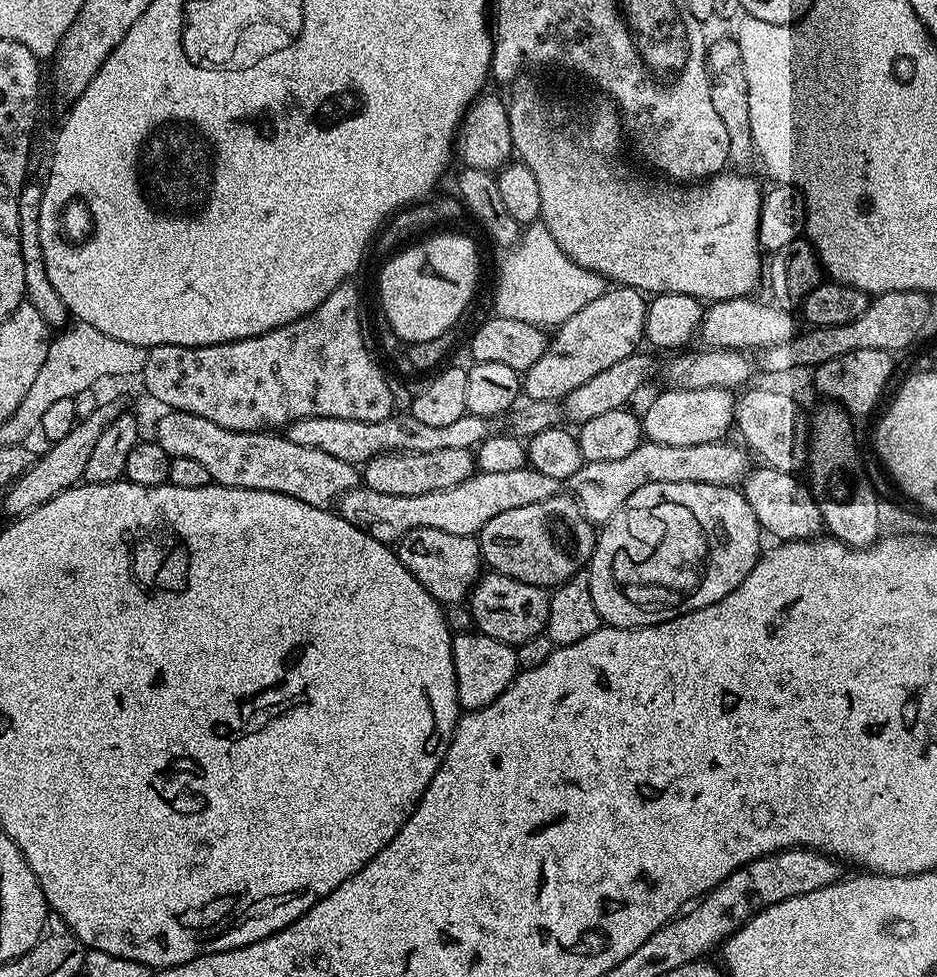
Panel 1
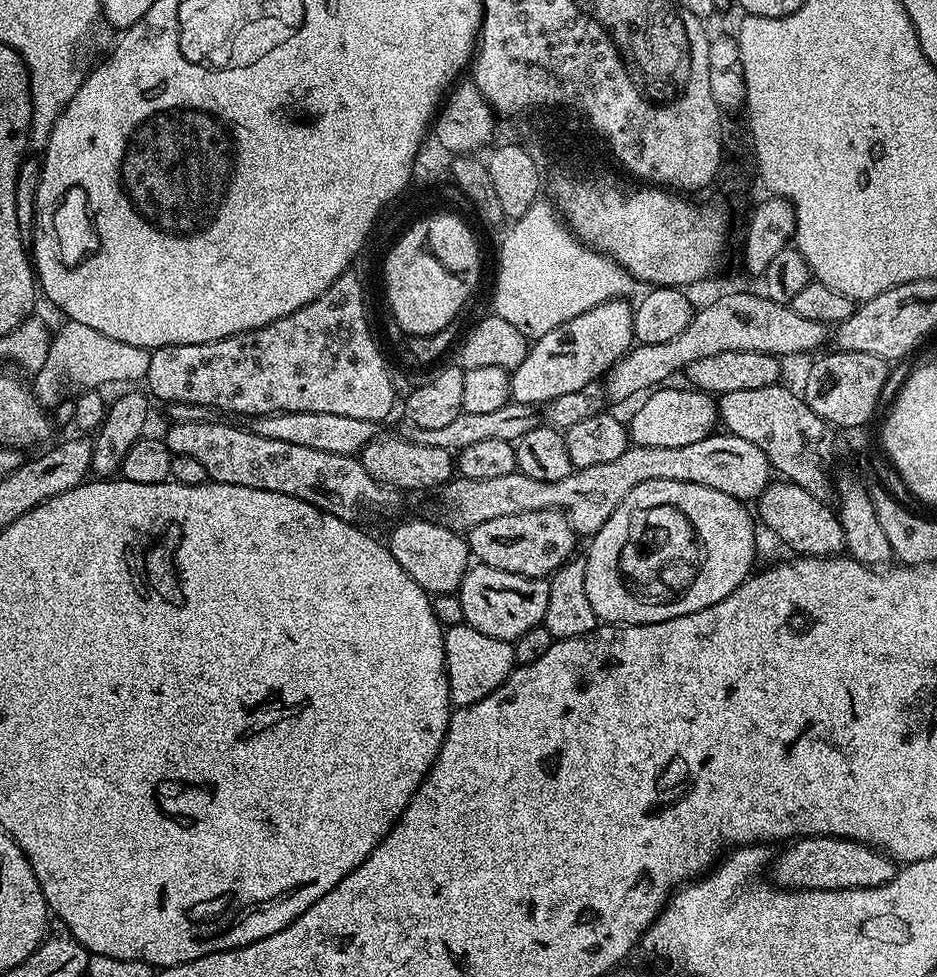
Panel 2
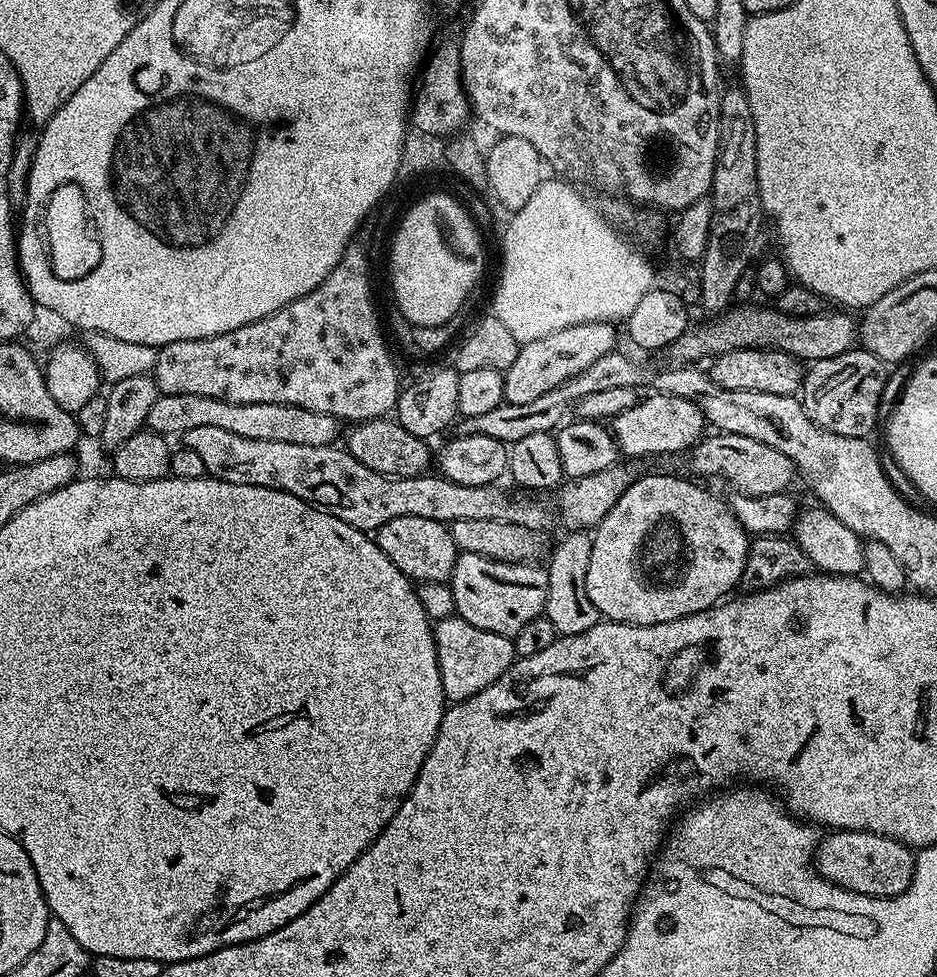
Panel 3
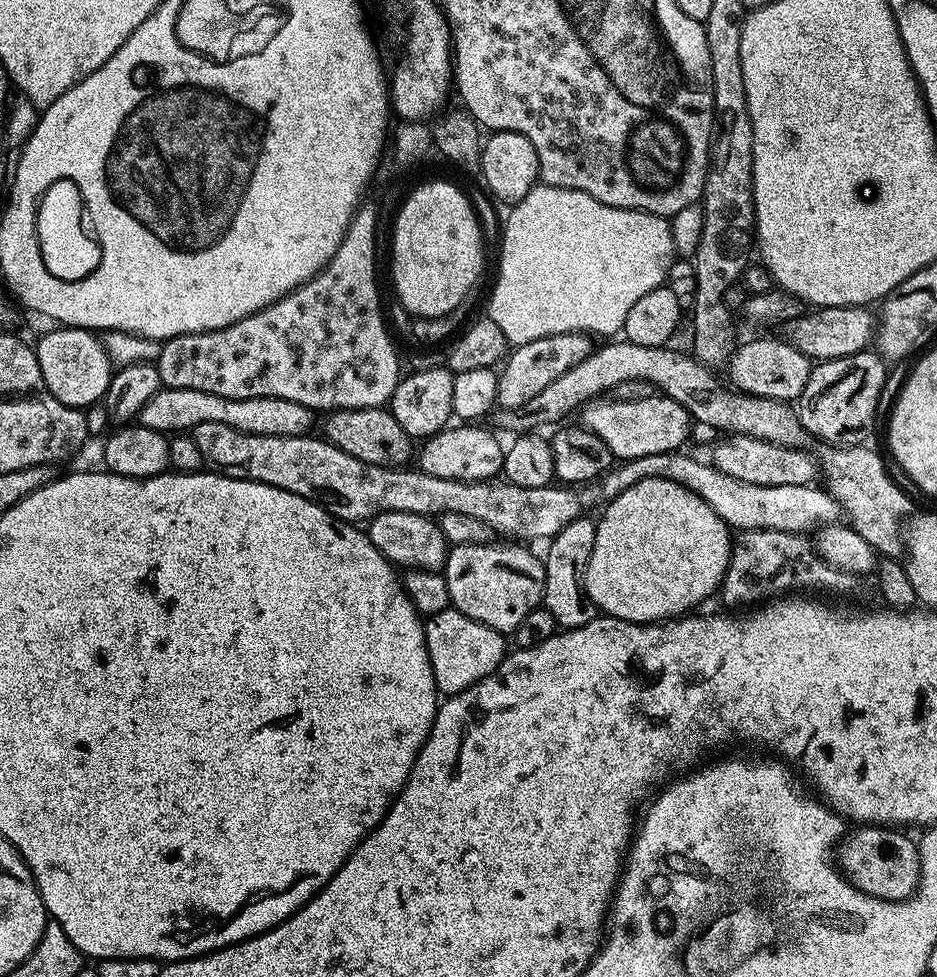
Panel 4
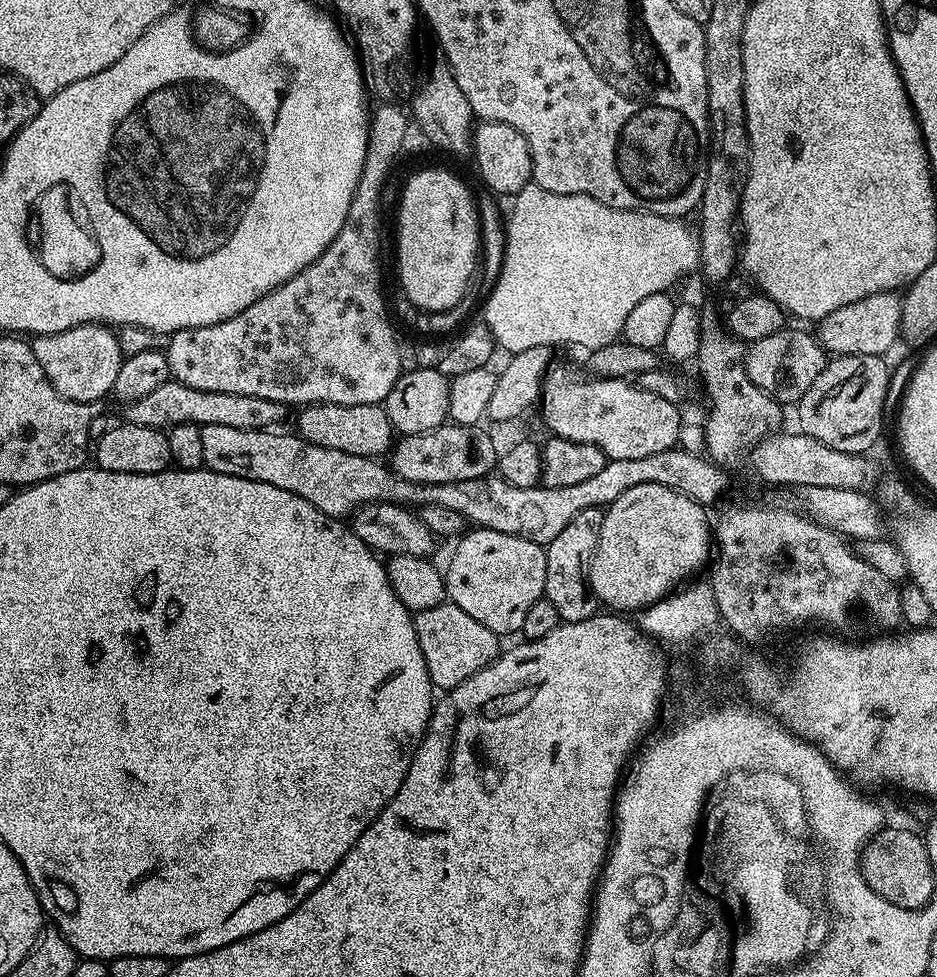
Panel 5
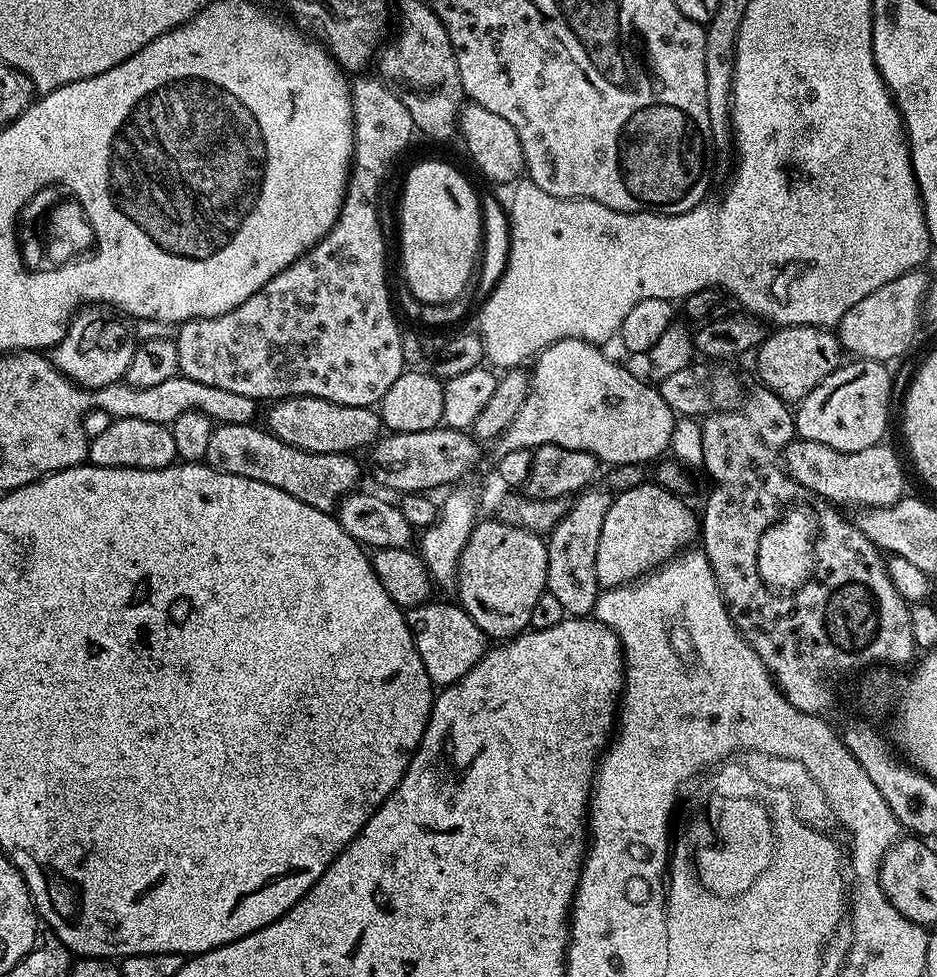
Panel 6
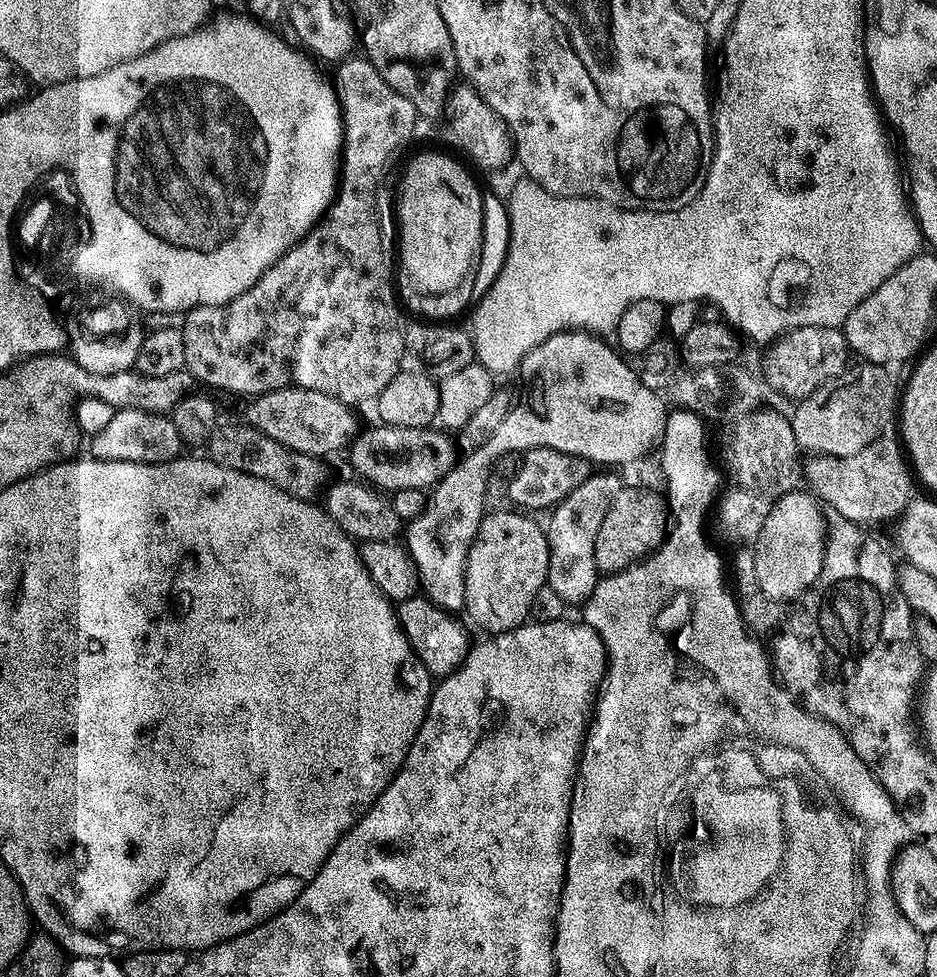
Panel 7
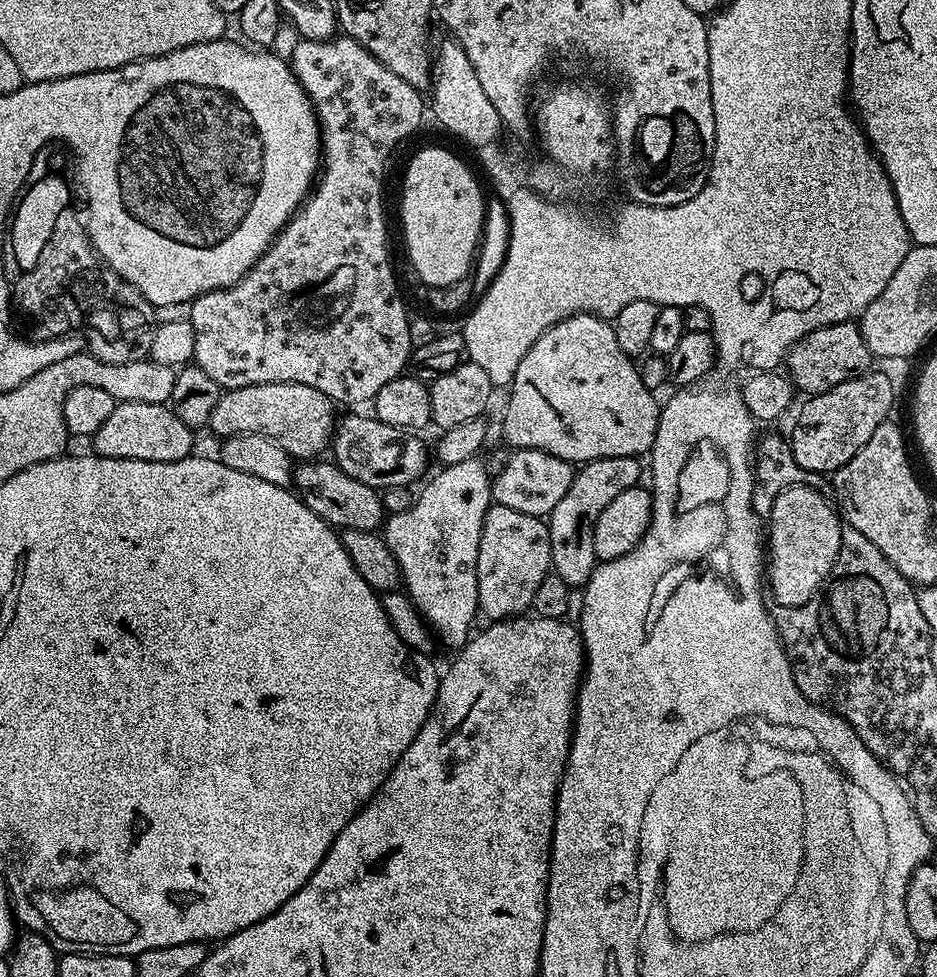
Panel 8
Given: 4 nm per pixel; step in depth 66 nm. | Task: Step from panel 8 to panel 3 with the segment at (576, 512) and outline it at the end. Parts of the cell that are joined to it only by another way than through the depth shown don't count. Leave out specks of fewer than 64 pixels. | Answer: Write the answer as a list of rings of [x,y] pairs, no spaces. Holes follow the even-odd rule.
[[[572,530],[567,534],[569,536],[564,536],[557,542],[552,557],[546,563],[548,585],[543,615],[554,622],[554,630],[560,636],[582,634],[582,630],[590,630],[590,626],[599,624],[602,619],[600,611],[586,594],[586,570],[590,570],[593,533],[588,530]]]

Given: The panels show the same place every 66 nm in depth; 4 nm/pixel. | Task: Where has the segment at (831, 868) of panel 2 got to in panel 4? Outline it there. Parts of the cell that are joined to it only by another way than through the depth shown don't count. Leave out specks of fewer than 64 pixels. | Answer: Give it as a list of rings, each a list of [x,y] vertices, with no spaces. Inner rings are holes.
[[[860,826],[857,829],[838,850],[839,870],[849,883],[878,899],[901,901],[915,895],[920,882],[920,849],[917,841],[903,836],[900,833],[903,831],[892,826]]]

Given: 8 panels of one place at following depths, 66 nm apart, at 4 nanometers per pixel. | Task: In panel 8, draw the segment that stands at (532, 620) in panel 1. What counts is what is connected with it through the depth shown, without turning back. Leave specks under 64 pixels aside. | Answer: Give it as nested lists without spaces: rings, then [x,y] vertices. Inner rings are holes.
[[[493,503],[484,519],[482,538],[478,542],[479,611],[483,615],[485,612],[492,622],[527,613],[534,593],[538,591],[542,578],[549,576],[551,567],[547,523],[539,516],[518,514],[518,510],[510,510],[510,506]]]

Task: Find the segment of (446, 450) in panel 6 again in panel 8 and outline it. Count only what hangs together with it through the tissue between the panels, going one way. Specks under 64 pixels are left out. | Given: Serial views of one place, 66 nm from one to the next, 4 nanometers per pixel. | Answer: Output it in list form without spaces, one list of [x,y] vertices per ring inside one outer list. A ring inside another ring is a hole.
[[[348,416],[345,420],[343,417],[337,423],[330,445],[336,467],[350,474],[350,478],[377,490],[415,485],[415,480],[428,468],[429,445],[427,448],[415,431],[395,428],[368,416]]]

